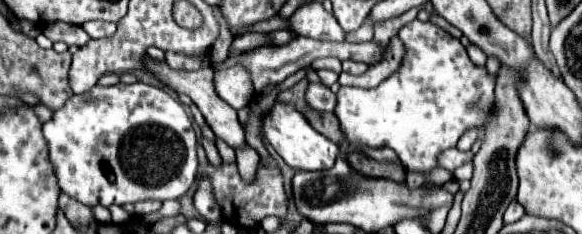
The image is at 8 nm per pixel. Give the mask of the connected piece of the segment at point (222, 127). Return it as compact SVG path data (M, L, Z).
M147 59L145 63L147 63L147 73L155 75L161 83L169 85L171 89L175 89L179 93L185 93L199 107L207 125L213 129L213 133L217 137L221 137L233 149L245 145L245 135L243 135L243 127L237 119L237 111L233 107L227 107L227 103L223 103L223 99L219 99L219 95L215 91L215 85L213 85L213 69L211 67L203 67L203 69L197 69L197 71L173 71L173 69L169 69L167 63L155 63L153 59Z

